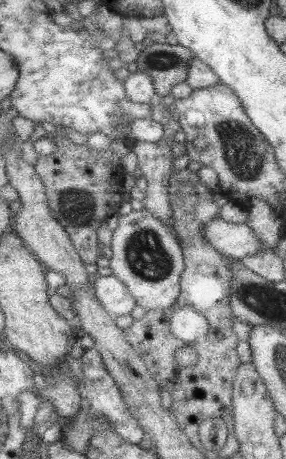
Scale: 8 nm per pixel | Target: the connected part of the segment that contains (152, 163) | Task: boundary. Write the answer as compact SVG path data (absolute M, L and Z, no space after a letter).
M161 139L152 144L131 144L130 150L138 160L137 167L144 176L147 187L143 191L143 210L158 219L166 229L174 235L175 241L179 242L177 234L172 228L172 212L168 203L166 188L169 185L169 176L172 174L171 166L174 158L170 147L173 141Z

